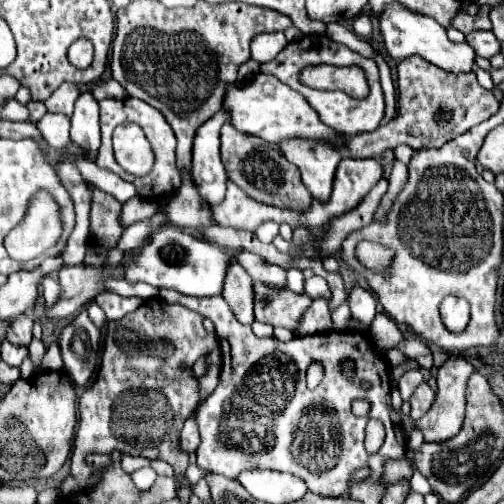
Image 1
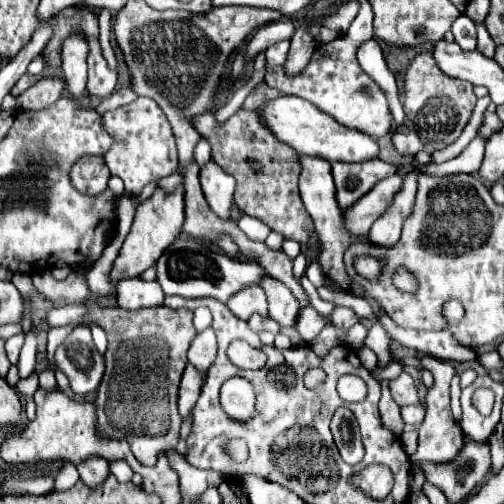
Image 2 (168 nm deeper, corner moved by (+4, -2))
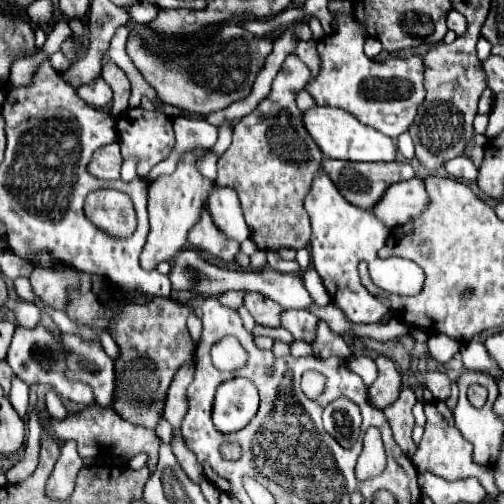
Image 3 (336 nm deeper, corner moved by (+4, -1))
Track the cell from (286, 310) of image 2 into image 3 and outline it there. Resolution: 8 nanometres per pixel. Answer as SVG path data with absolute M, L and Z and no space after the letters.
M286 310L282 316L282 326L290 330L296 340L304 340L308 344L312 344L312 338L316 338L316 322L320 322L320 318L306 310Z

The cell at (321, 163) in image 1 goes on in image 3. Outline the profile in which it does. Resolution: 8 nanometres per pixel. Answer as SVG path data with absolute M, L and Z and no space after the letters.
M320 172L320 176L314 180L306 196L306 210L312 220L312 242L310 242L312 264L320 274L326 290L330 292L332 302L354 324L372 324L380 322L386 316L390 318L392 310L388 310L388 306L382 300L374 298L358 278L358 264L366 258L376 258L378 248L386 244L390 228L382 220L378 220L370 210L362 210L346 202L324 172Z

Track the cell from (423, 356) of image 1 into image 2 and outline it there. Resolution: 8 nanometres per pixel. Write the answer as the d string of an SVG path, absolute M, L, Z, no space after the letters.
M372 321L370 333L368 333L364 345L378 353L378 367L386 367L386 365L390 365L394 361L392 337L390 337L390 333L378 321Z

